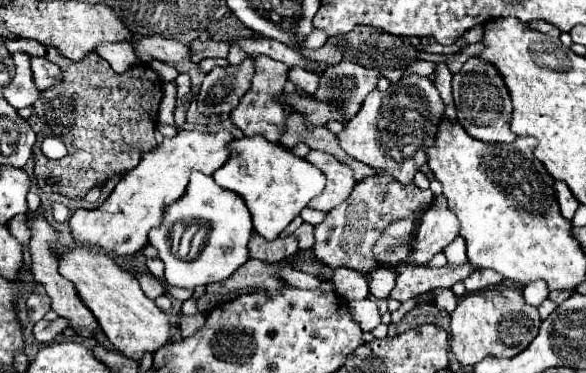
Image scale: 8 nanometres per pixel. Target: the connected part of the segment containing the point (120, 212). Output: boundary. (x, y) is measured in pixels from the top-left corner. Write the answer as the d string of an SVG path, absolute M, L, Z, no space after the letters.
M180 131L172 139L164 139L154 151L144 153L138 167L130 169L120 183L114 187L112 195L98 209L78 209L70 217L70 231L76 243L84 247L98 247L114 255L134 255L148 243L148 233L164 219L164 209L182 197L188 177L194 169L212 175L220 169L230 151L226 145L234 137L228 131L200 133L200 131Z

